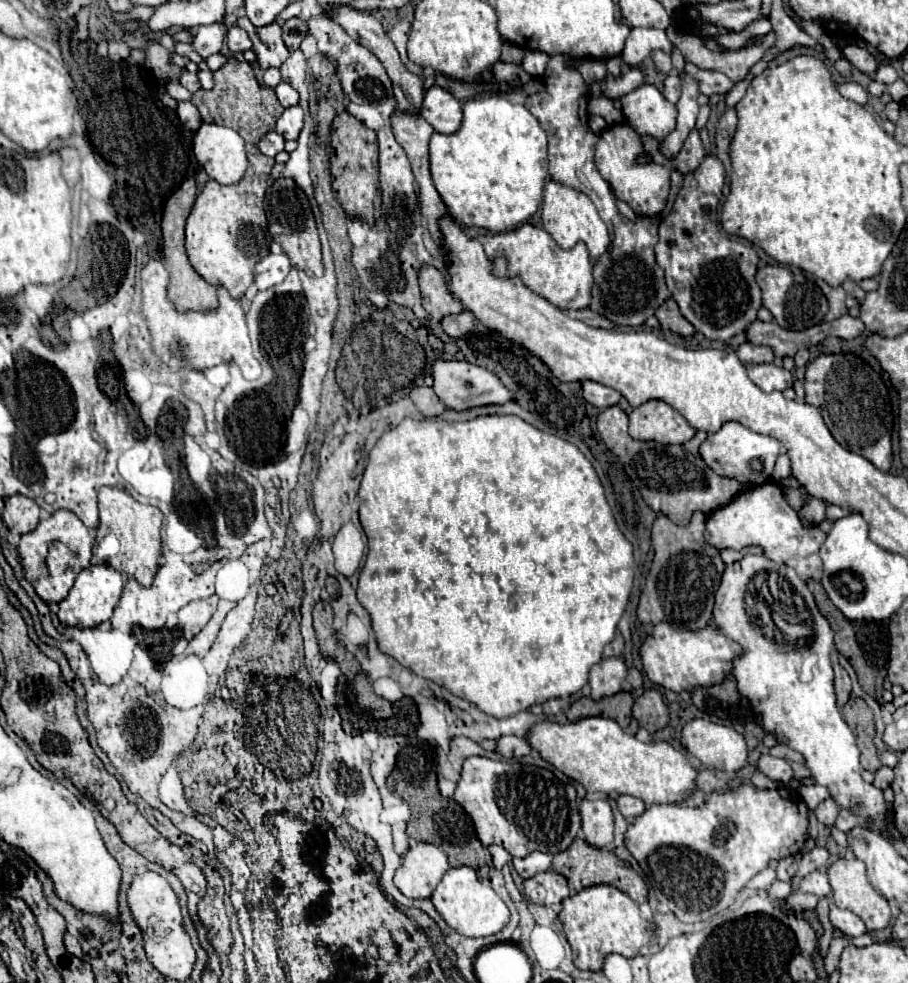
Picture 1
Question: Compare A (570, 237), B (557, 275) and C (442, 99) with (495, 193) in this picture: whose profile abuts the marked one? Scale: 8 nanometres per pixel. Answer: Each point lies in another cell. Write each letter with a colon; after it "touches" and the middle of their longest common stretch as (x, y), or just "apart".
A: touches (542, 194)
B: touches (512, 229)
C: touches (460, 124)

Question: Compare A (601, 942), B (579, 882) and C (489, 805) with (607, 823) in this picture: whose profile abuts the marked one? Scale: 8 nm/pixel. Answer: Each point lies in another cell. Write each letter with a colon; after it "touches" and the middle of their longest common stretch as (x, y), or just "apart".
A: apart
B: touches (592, 844)
C: touches (580, 818)

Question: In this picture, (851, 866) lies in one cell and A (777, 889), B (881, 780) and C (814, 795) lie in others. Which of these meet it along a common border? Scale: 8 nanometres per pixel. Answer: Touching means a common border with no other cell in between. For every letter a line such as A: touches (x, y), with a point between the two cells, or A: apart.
A: apart
B: apart
C: apart

